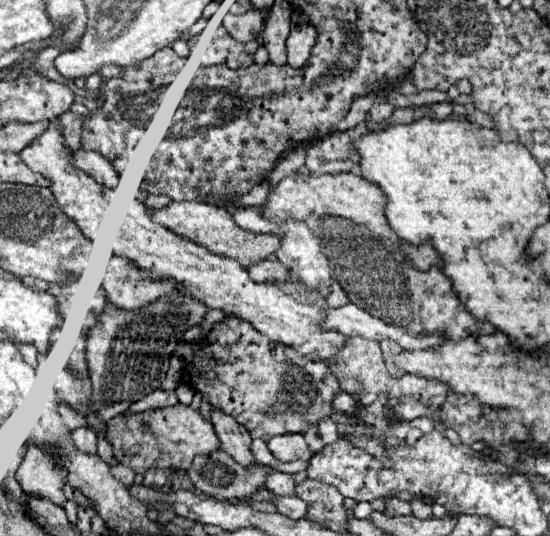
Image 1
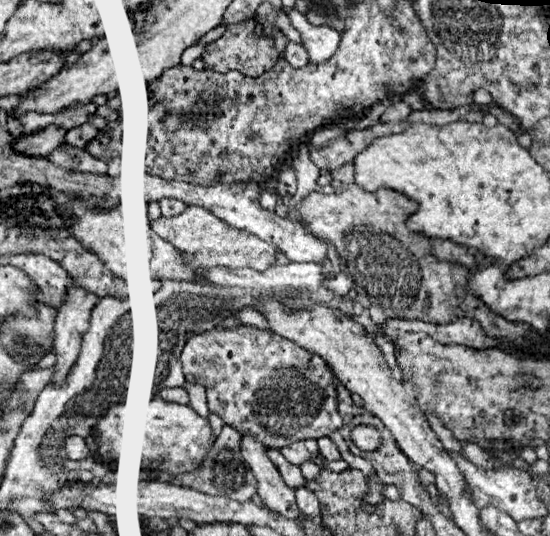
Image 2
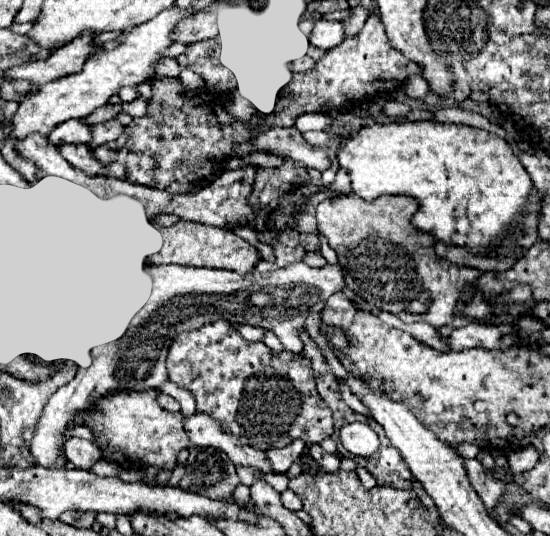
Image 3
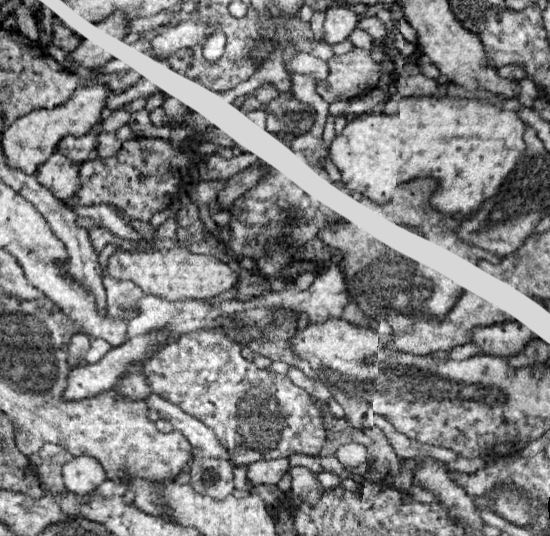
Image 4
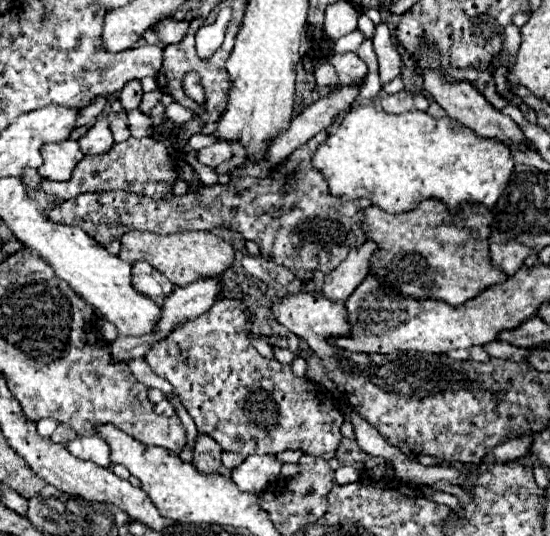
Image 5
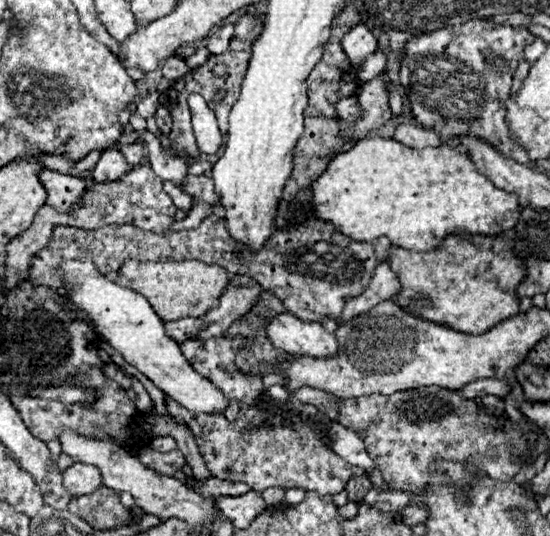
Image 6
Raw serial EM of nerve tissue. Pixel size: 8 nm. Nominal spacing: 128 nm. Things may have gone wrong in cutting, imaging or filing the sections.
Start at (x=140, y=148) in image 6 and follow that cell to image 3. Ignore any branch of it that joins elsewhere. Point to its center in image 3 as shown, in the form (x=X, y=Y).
(x=103, y=133)

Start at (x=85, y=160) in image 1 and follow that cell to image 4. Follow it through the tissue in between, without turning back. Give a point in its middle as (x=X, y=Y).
(x=62, y=177)

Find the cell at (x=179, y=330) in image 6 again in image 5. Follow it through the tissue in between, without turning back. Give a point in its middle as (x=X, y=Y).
(x=147, y=281)

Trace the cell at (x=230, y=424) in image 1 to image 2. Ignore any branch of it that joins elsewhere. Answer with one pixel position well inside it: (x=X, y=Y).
(x=281, y=499)

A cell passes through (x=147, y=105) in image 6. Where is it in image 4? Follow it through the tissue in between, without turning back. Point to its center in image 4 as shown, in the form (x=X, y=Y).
(x=113, y=123)

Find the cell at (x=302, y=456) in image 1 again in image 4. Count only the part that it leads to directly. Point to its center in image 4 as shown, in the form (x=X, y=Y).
(x=260, y=472)

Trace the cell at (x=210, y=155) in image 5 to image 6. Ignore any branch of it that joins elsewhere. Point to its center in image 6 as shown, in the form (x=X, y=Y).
(x=199, y=188)

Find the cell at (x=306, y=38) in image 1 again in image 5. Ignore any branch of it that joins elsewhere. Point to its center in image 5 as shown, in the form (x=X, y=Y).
(x=342, y=18)

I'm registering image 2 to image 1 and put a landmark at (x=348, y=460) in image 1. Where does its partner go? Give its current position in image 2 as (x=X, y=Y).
(x=358, y=461)

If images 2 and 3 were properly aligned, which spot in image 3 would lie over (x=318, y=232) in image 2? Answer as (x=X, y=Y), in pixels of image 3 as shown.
(x=309, y=233)

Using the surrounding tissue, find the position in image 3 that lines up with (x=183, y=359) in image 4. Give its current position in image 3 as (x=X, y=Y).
(x=190, y=338)

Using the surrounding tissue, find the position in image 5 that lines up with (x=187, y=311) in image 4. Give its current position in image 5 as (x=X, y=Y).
(x=197, y=289)

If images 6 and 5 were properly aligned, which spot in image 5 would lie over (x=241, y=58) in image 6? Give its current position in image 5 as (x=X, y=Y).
(x=231, y=29)

